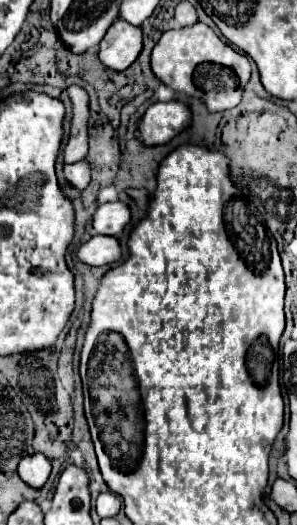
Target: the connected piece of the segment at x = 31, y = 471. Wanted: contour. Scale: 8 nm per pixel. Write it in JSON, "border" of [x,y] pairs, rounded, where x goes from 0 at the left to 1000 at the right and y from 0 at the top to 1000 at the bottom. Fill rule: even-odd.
{"border":[[[148,865],[81,869],[61,884],[61,907],[108,930],[141,930],[168,907],[168,876]]]}

